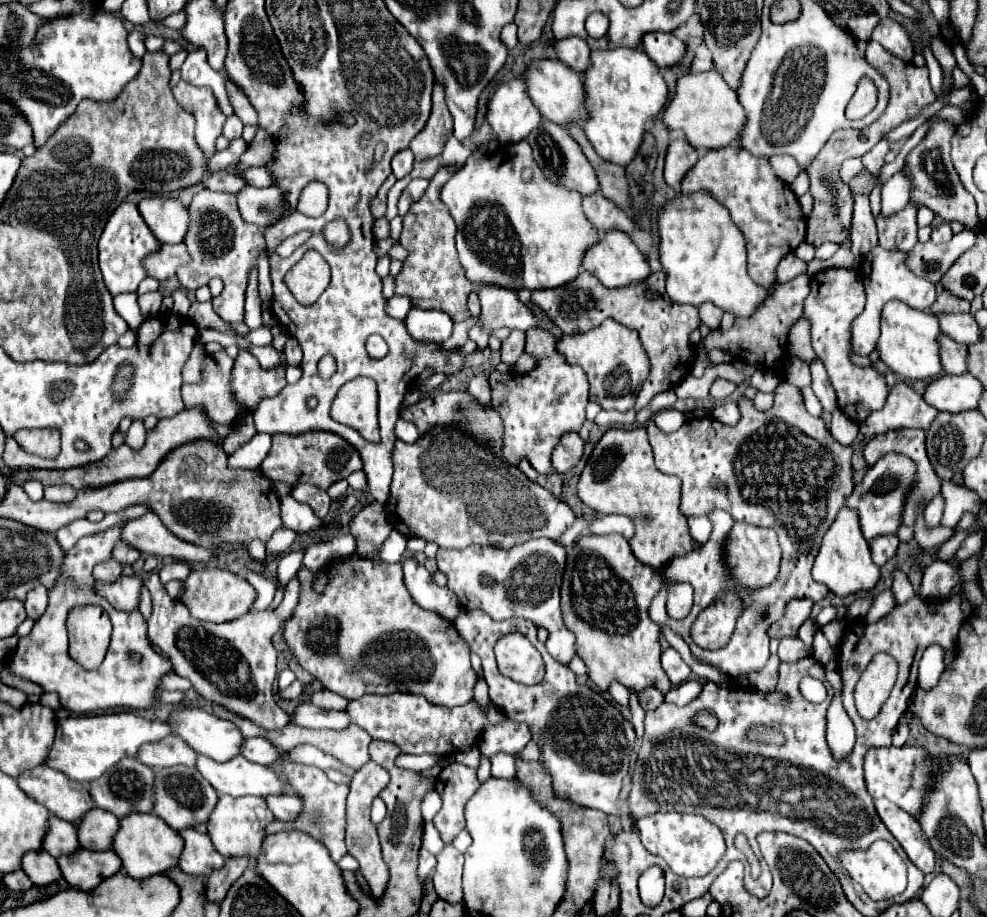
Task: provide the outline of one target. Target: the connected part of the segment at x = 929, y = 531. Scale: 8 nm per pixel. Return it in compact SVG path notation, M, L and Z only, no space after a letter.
M918 516L918 520L916 520L916 540L918 540L918 544L922 544L922 548L930 548L934 544L940 544L940 542L948 540L950 536L952 536L952 530L942 528L942 526L926 528L926 522Z

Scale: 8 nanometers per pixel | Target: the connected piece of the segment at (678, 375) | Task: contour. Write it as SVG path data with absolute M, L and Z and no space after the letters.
M584 270L572 282L566 282L560 288L534 290L530 302L536 304L562 330L562 334L568 336L576 332L588 332L600 326L606 318L634 328L640 334L640 342L650 358L652 370L638 392L634 410L642 410L658 392L678 386L692 372L696 348L690 342L690 334L698 328L700 322L698 308L670 300L664 286L664 272L652 272L646 280L620 288L606 288L594 274Z

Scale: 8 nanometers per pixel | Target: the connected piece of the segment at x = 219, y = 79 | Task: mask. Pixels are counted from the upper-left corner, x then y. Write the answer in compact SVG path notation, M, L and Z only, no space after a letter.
M194 50L194 66L198 68L198 86L208 86L214 90L218 102L220 102L220 108L222 112L230 118L234 114L230 102L228 102L228 96L226 96L226 88L224 88L224 74L222 72L216 72L208 66L206 62L206 56L204 52L200 50Z

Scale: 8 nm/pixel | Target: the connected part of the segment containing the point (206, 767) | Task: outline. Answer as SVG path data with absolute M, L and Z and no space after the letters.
M198 756L196 768L214 786L218 794L228 796L268 796L282 794L284 782L268 766L248 762L244 756L236 756L228 762L214 762L206 756Z

